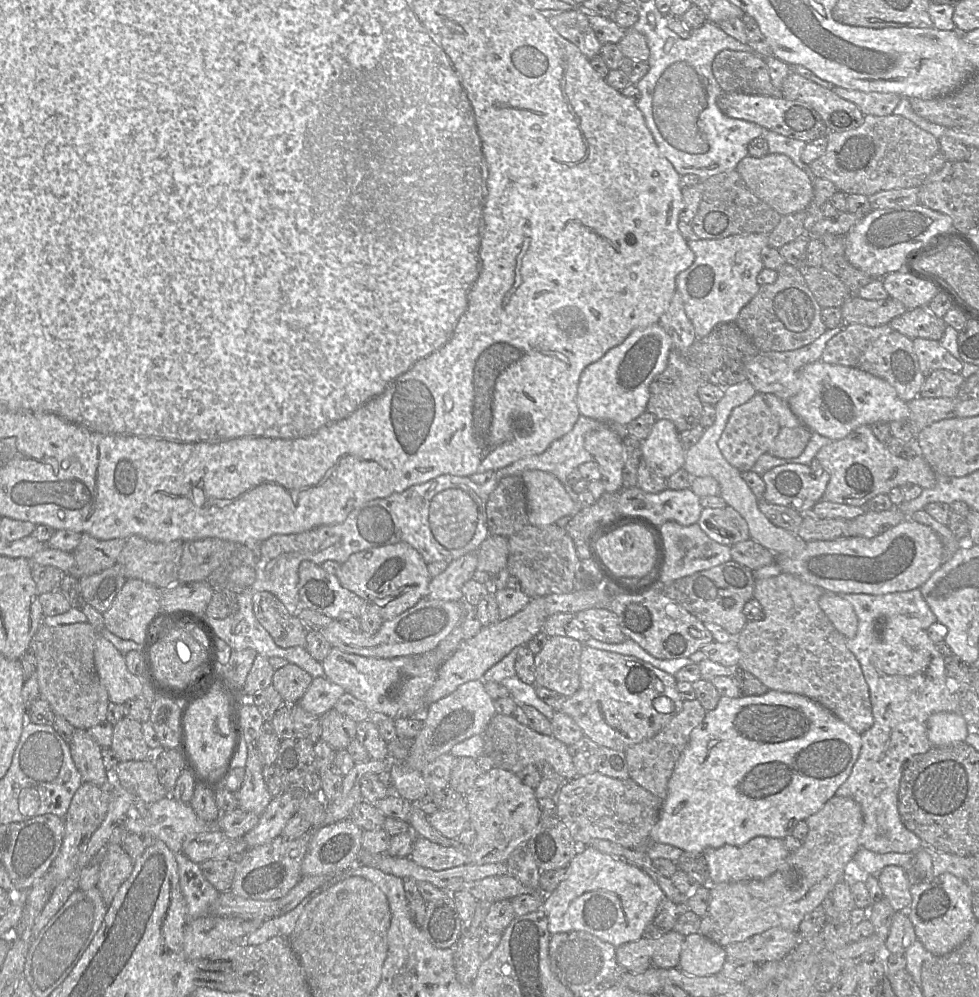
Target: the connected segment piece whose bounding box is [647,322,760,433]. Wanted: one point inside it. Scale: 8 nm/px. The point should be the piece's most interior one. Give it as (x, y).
(673, 394)

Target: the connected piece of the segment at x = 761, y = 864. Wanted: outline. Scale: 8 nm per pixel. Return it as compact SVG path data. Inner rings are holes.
M762 836L755 837L742 846L724 845L719 848L708 848L702 853L709 873L708 886L720 883L763 880L775 873L786 861L789 854L790 852L783 839Z

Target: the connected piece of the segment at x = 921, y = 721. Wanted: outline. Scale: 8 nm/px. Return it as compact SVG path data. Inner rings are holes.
M914 589L906 592L896 592L884 595L867 595L867 594L837 594L844 597L855 612L857 618L857 632L851 639L846 639L847 649L854 655L858 661L863 677L869 689L870 702L872 707L873 724L872 726L861 734L861 749L859 756L852 768L852 771L848 779L838 788L835 795L837 797L848 797L855 800L861 807L863 815L863 828L859 837L859 846L870 852L877 854L887 853L911 853L918 850L922 845L922 841L912 832L907 830L901 822L901 818L898 812L898 793L900 780L903 771L903 765L912 757L917 754L927 752L931 747L931 743L927 736L927 720L928 718L938 712L959 712L959 699L962 693L953 691L956 687L954 684L949 684L947 687L946 680L949 678L946 676L943 656L939 654L935 649L935 644L927 636L927 630L930 625L936 622L934 614L931 612L927 603L923 599L919 589Z

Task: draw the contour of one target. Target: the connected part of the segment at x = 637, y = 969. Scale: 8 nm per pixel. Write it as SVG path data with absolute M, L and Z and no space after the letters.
M672 930L657 939L642 937L618 946L618 966L633 974L640 974L650 968L677 968L685 937Z

